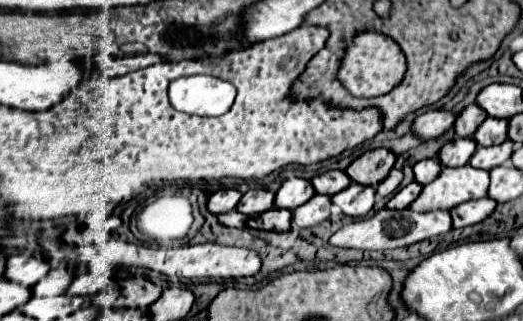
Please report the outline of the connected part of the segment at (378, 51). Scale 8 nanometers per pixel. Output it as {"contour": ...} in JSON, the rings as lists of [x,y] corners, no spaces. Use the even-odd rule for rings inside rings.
{"contour":[[[365,30],[355,34],[349,40],[349,46],[345,48],[345,54],[339,62],[339,82],[357,98],[375,98],[389,94],[397,84],[403,82],[403,76],[407,72],[407,62],[403,50],[399,50],[399,44],[387,34]],[[377,38],[377,40],[375,40]],[[355,46],[355,48],[353,48]],[[379,58],[379,60],[373,60]]]}

